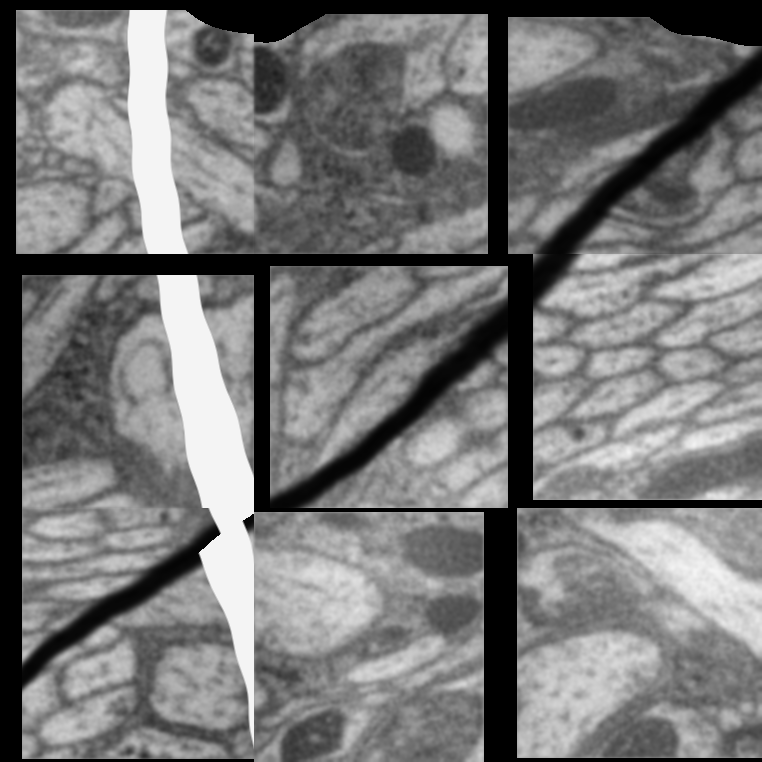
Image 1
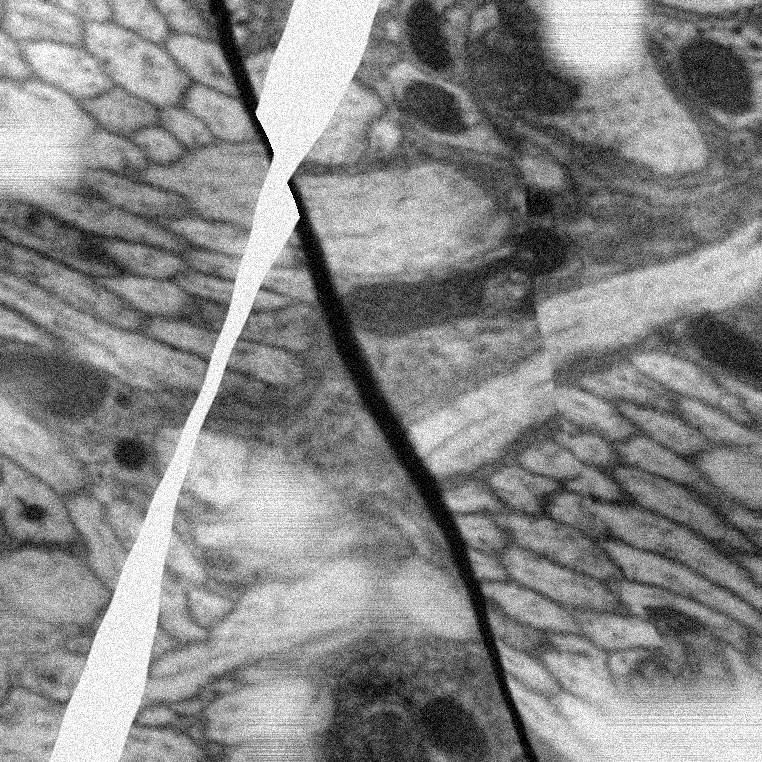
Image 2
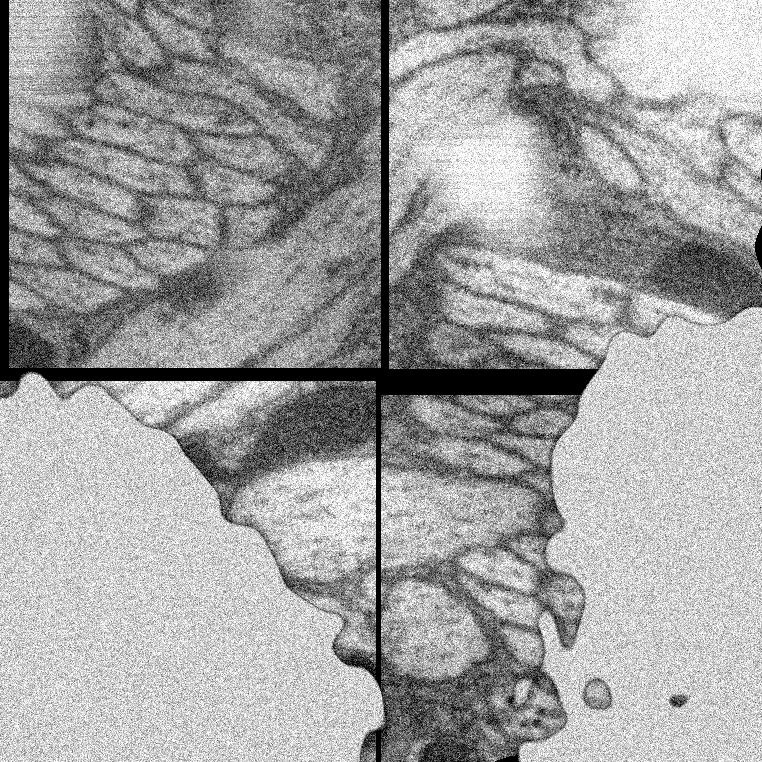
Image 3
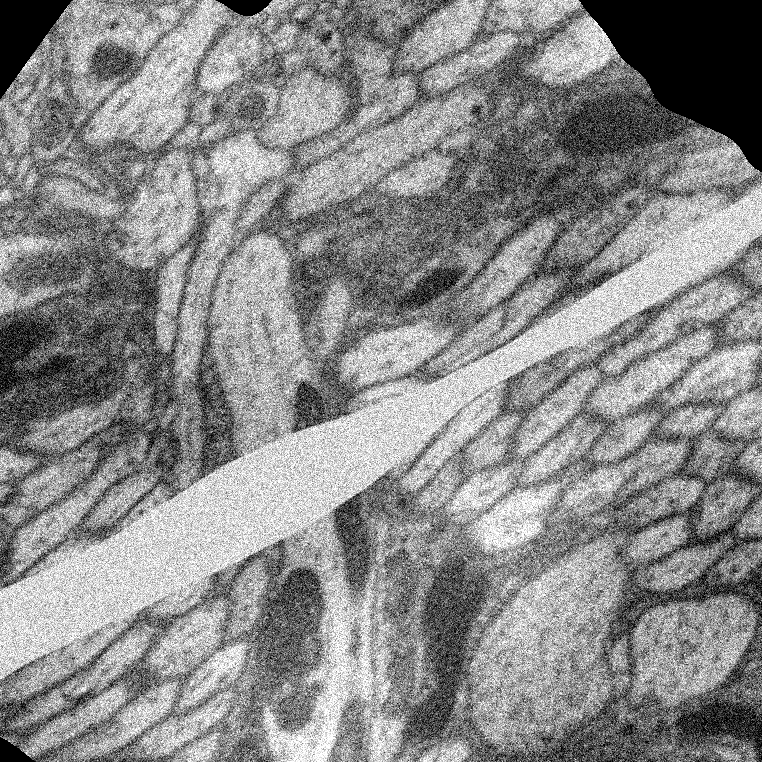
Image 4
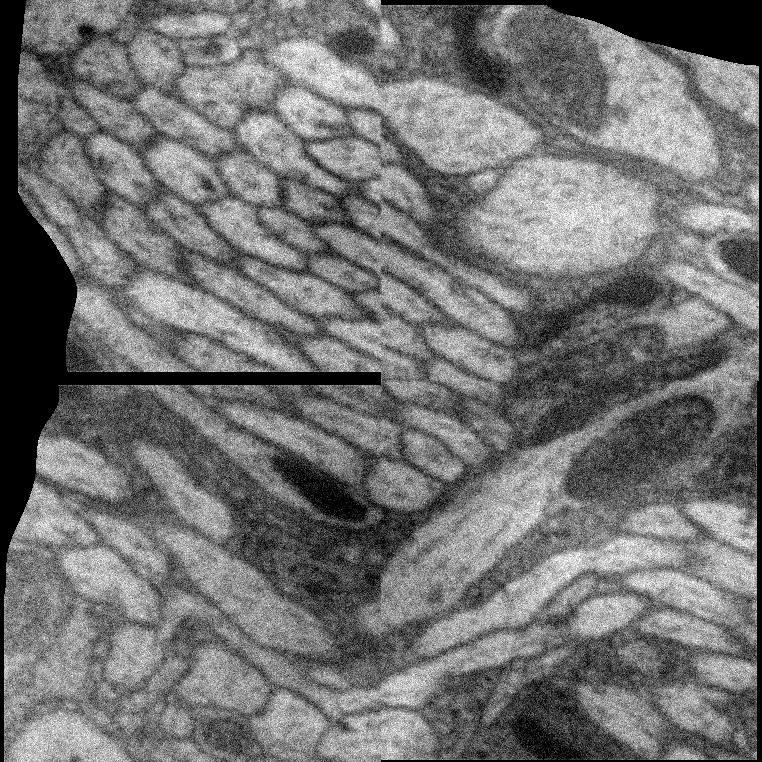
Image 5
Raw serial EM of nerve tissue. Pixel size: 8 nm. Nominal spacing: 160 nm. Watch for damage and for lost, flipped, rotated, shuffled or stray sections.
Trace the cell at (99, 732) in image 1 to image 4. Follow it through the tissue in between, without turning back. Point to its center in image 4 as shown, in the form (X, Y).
(687, 566)

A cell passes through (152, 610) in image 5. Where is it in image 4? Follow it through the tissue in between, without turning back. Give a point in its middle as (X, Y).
(453, 27)

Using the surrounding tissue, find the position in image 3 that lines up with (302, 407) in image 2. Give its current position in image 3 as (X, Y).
(474, 277)

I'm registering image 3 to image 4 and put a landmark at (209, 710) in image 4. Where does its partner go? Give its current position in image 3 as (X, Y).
(98, 261)

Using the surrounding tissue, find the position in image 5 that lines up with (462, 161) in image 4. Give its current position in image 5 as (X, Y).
(176, 493)

